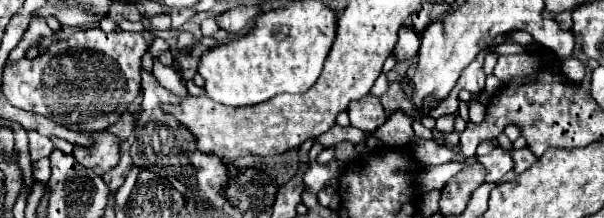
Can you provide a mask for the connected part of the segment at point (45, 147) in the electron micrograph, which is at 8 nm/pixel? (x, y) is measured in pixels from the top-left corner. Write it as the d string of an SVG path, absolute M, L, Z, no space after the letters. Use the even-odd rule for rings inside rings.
M28 130L28 148L30 148L30 162L36 164L42 158L48 158L50 152L54 150L54 144L48 136L38 134L36 130Z

